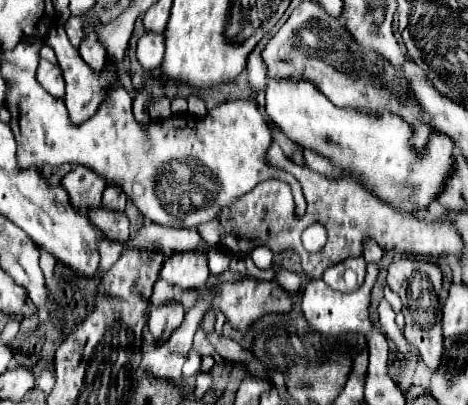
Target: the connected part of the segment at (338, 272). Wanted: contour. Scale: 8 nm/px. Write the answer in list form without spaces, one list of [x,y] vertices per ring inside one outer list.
[[[340,262],[340,264],[332,266],[332,268],[328,268],[328,270],[324,272],[322,280],[324,280],[330,288],[334,288],[334,290],[348,292],[348,286],[346,286],[346,282],[344,282],[344,272],[346,272],[346,264]]]

